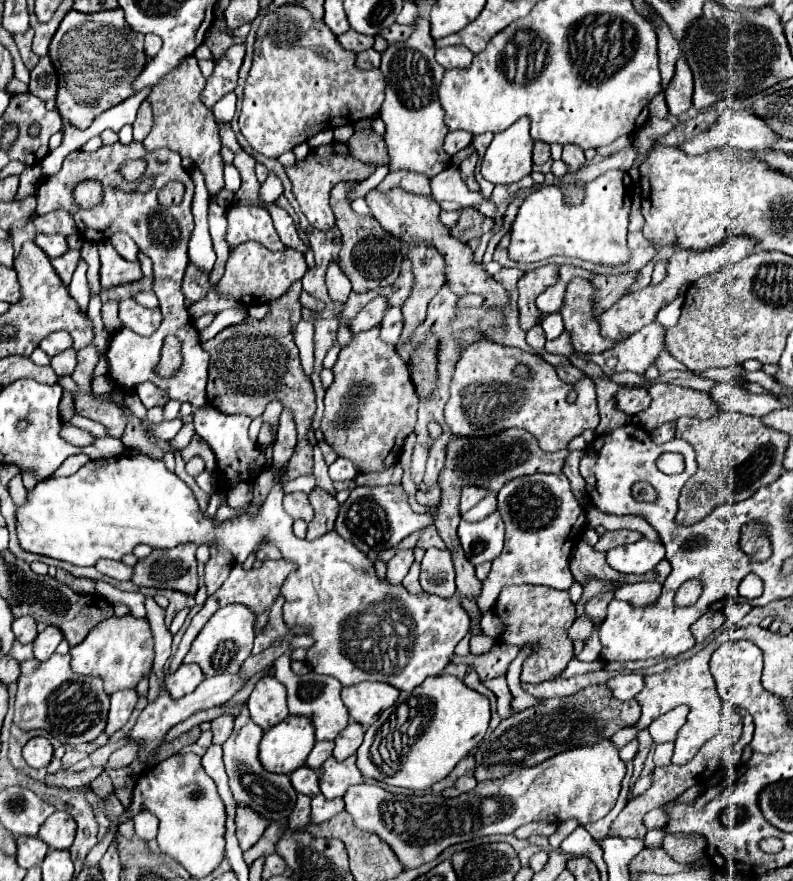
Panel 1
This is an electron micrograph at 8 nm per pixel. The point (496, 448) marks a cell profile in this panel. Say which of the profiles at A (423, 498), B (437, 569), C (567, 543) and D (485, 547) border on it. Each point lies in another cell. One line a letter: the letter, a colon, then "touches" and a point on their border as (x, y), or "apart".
A: touches (441, 495)
B: touches (454, 569)
C: touches (528, 475)
D: touches (462, 547)

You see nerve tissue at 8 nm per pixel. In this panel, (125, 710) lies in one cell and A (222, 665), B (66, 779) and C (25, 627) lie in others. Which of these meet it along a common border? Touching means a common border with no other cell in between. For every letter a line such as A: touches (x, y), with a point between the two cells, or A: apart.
A: apart
B: apart
C: apart

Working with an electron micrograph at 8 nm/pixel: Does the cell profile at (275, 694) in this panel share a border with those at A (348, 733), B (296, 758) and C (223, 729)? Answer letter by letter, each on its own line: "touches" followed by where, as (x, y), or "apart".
A: apart
B: touches (276, 723)
C: apart

